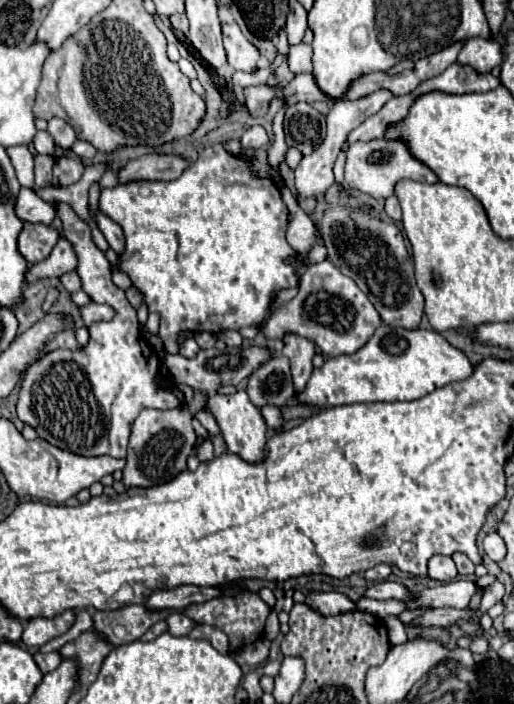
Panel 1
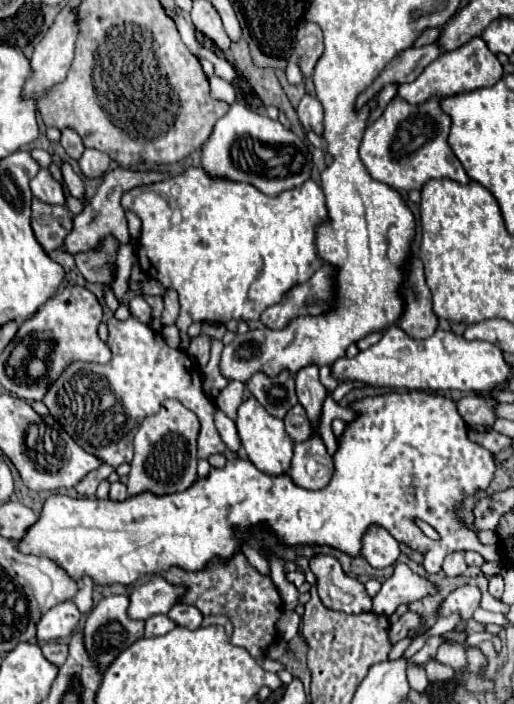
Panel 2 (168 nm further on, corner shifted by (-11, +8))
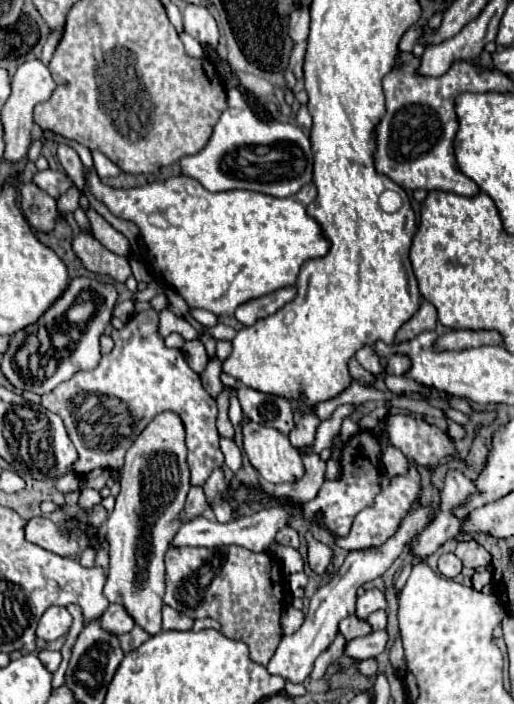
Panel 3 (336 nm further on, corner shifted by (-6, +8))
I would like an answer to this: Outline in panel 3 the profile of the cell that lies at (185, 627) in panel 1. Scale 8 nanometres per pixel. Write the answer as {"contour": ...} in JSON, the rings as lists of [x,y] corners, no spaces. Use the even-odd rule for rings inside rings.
{"contour":[[[163,606],[163,630],[191,630],[193,620],[189,616],[183,616],[181,612]]]}

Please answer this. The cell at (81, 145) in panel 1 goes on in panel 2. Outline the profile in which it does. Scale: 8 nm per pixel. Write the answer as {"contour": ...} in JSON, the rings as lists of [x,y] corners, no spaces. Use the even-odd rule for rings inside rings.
{"contour":[[[86,148],[78,164],[80,164],[82,176],[98,178],[98,176],[102,176],[110,168],[110,156],[104,154],[104,152],[98,152],[94,148]]]}

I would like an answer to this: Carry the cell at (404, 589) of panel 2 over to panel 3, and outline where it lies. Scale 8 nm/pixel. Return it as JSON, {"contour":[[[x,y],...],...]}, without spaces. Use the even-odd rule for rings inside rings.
{"contour":[[[371,588],[371,590],[367,590],[361,598],[357,598],[357,616],[361,618],[361,620],[365,620],[371,612],[375,612],[375,610],[385,610],[387,608],[387,600],[385,600],[385,594],[381,592],[381,590],[377,590],[377,588]]]}

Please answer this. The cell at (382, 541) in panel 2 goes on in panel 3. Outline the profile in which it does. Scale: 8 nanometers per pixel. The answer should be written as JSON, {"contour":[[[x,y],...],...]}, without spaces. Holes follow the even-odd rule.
{"contour":[[[411,464],[409,472],[405,476],[397,476],[391,480],[391,484],[375,498],[375,504],[369,508],[363,508],[355,522],[353,528],[349,532],[347,538],[337,538],[335,544],[339,548],[345,550],[367,550],[367,548],[381,548],[399,528],[401,518],[405,516],[405,512],[411,508],[411,504],[417,500],[417,492],[419,492],[419,472],[417,468]]]}

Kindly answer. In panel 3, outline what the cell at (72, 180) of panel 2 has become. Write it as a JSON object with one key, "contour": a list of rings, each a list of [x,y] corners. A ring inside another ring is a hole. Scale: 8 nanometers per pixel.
{"contour":[[[85,208],[85,214],[91,222],[91,228],[93,228],[93,236],[105,246],[109,248],[111,252],[119,254],[119,256],[125,256],[129,252],[129,240],[117,232],[99,212],[95,212],[93,208]]]}

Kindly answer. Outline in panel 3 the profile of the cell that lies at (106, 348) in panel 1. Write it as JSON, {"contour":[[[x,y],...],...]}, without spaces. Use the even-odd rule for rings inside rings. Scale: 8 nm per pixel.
{"contour":[[[149,308],[149,324],[139,324],[137,318],[125,324],[121,330],[111,330],[115,342],[113,350],[103,356],[101,364],[89,372],[77,372],[71,380],[59,384],[49,394],[41,396],[41,406],[59,414],[67,428],[71,442],[77,448],[79,460],[73,464],[77,474],[87,474],[95,468],[121,470],[123,456],[139,432],[159,412],[173,410],[181,416],[187,432],[187,462],[191,468],[191,484],[203,486],[213,468],[223,464],[223,452],[219,448],[219,432],[215,428],[217,404],[203,388],[199,374],[193,372],[181,354],[181,350],[167,348],[157,334],[157,312]],[[77,394],[95,394],[103,402],[117,398],[119,404],[79,404],[75,408],[73,398]]]}

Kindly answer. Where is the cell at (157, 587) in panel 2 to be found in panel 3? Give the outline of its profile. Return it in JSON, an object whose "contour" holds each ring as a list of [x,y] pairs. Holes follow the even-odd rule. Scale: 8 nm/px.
{"contour":[[[109,604],[109,608],[101,616],[101,626],[111,634],[125,634],[135,626],[135,620],[131,620],[131,614],[123,604]]]}

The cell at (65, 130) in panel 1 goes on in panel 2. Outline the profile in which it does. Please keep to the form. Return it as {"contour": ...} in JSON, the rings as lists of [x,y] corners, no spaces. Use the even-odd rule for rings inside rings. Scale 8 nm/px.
{"contour":[[[70,128],[62,130],[62,140],[60,140],[60,144],[62,144],[62,148],[66,150],[66,154],[68,154],[70,158],[74,158],[74,160],[78,160],[78,158],[82,156],[82,152],[84,152],[84,144],[82,144],[80,136],[78,136],[76,132],[72,132]]]}

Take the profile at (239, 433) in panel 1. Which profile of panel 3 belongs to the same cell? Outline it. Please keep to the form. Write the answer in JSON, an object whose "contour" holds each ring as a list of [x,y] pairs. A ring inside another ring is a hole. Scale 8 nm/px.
{"contour":[[[253,420],[241,424],[243,450],[251,466],[271,484],[295,482],[303,476],[303,462],[297,450],[289,444],[289,438]]]}

